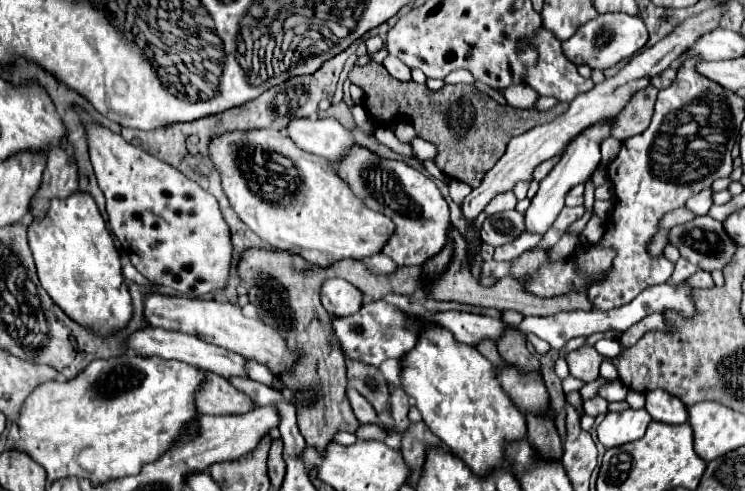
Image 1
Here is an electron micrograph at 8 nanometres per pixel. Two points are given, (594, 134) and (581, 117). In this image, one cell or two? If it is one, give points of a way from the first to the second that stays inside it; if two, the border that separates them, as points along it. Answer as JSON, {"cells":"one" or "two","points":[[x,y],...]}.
{"cells":"two","points":[[560,155],[585,127],[596,123],[603,117],[615,114]]}

